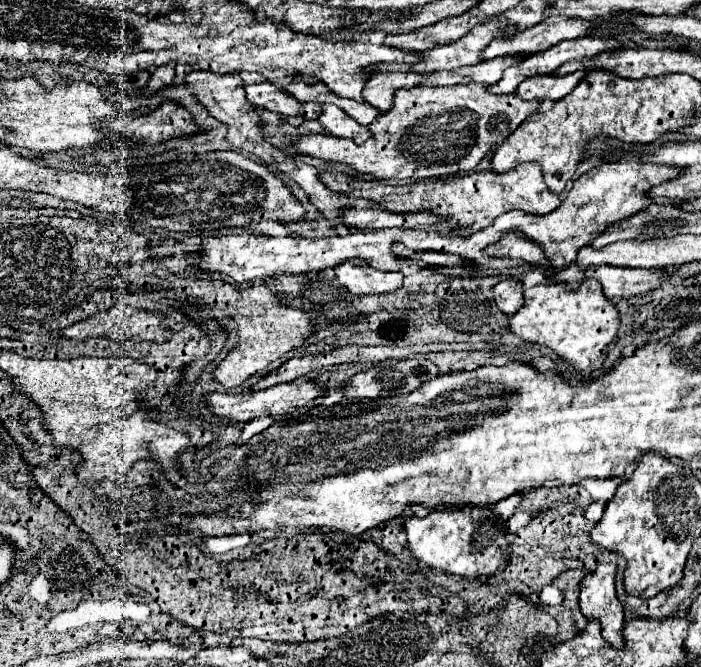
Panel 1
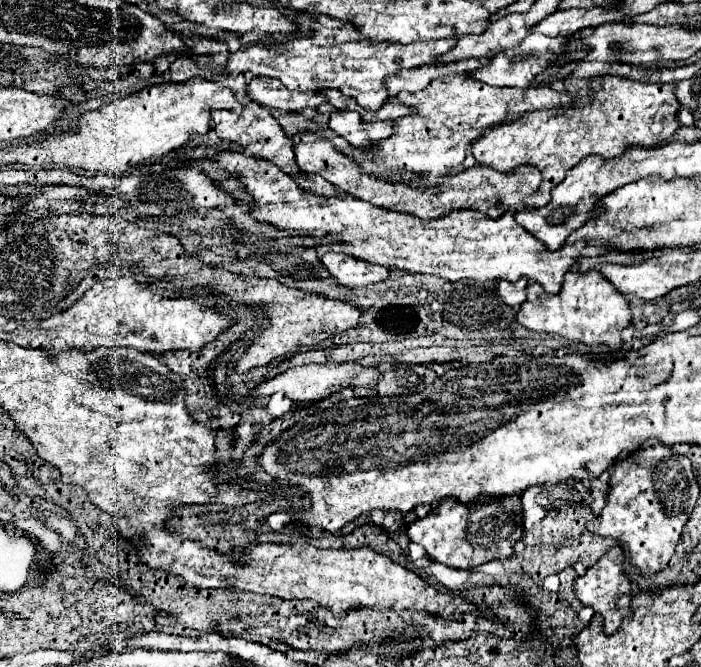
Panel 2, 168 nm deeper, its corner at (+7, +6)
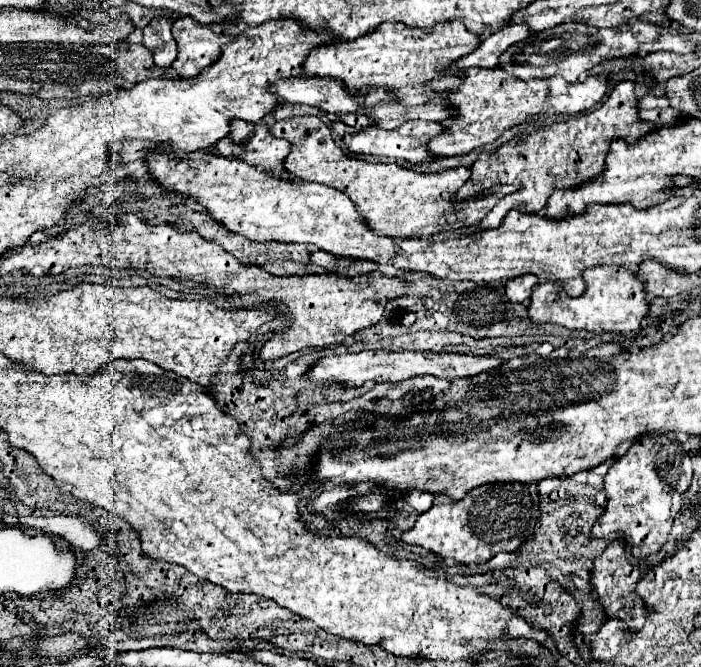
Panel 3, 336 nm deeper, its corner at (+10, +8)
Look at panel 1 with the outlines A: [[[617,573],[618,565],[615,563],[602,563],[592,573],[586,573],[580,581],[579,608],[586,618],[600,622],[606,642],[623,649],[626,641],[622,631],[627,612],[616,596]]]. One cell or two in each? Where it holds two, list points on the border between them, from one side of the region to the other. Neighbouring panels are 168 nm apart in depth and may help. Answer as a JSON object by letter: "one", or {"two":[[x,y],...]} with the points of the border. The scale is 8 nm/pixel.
{"A":"one"}

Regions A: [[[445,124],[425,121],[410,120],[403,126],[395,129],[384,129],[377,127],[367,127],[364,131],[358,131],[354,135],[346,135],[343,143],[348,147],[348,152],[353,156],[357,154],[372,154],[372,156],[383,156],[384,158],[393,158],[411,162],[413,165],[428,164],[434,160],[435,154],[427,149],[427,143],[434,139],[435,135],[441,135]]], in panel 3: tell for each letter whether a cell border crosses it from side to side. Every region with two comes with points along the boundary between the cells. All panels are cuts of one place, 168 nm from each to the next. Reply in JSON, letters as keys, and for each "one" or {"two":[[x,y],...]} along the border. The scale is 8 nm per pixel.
{"A":"one"}

